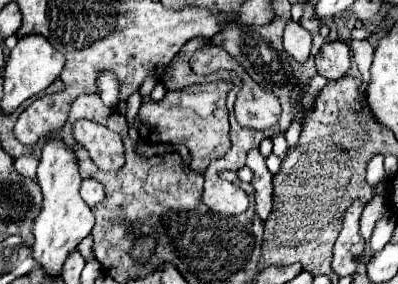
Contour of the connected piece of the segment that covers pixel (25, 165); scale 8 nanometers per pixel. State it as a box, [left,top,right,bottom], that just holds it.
[16,156,38,182]

